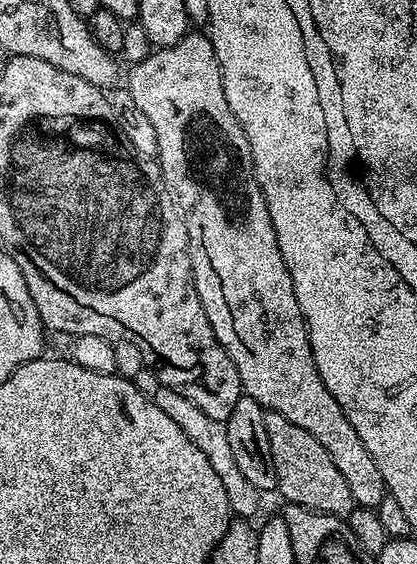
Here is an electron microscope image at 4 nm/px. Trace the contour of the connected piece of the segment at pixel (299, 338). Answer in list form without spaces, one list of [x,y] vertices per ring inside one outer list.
[[[202,31],[187,32],[186,36],[180,39],[180,43],[163,49],[155,48],[142,62],[131,64],[128,70],[130,70],[130,82],[128,82],[130,94],[133,101],[140,107],[140,111],[144,111],[144,115],[148,115],[148,119],[152,122],[152,128],[156,131],[156,143],[158,144],[156,160],[162,168],[162,177],[166,181],[166,186],[169,187],[176,198],[182,221],[186,225],[188,247],[190,248],[190,266],[194,276],[196,295],[204,307],[204,315],[208,315],[208,323],[212,323],[212,331],[216,335],[216,339],[224,347],[224,351],[228,351],[232,363],[236,363],[236,371],[240,375],[243,394],[256,399],[256,403],[260,403],[263,409],[284,415],[284,419],[296,423],[296,427],[304,427],[304,431],[308,431],[308,435],[312,435],[312,439],[316,439],[316,443],[320,443],[320,447],[324,447],[324,451],[328,451],[328,455],[332,455],[332,463],[336,463],[340,475],[344,475],[344,483],[348,483],[348,491],[352,491],[352,499],[355,505],[377,509],[378,504],[388,496],[384,475],[380,475],[380,467],[376,467],[376,459],[372,459],[372,455],[368,455],[368,447],[364,447],[360,435],[356,435],[356,427],[352,427],[352,423],[348,423],[348,415],[344,415],[344,411],[340,407],[340,403],[336,403],[332,391],[328,391],[328,387],[324,387],[324,379],[320,379],[320,371],[316,371],[316,363],[310,346],[310,336],[306,330],[306,320],[300,311],[300,303],[296,303],[296,295],[292,287],[292,275],[288,275],[284,255],[280,255],[280,243],[276,243],[276,227],[272,227],[272,219],[268,215],[268,207],[262,194],[262,188],[258,186],[258,179],[254,176],[252,151],[248,147],[248,135],[244,135],[244,127],[240,127],[236,115],[232,115],[232,107],[228,103],[226,92],[222,86],[222,68],[216,59],[214,45],[209,36]]]

